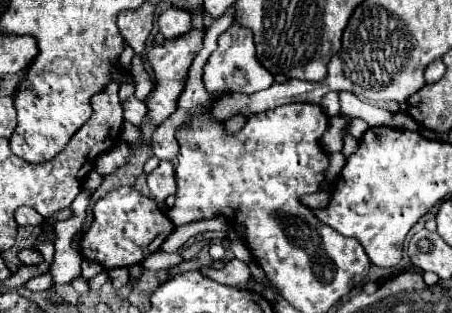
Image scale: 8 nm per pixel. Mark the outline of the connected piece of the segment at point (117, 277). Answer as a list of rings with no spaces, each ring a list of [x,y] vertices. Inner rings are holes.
[[[115,268],[115,270],[109,272],[109,276],[111,276],[111,282],[113,282],[115,288],[125,286],[127,280],[129,280],[129,272],[127,272],[127,268]]]

